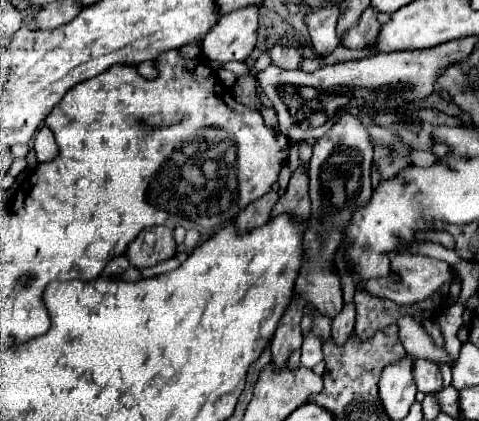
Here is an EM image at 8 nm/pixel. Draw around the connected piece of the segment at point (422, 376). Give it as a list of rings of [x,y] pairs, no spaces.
[[[415,360],[413,376],[415,376],[415,382],[417,382],[417,390],[423,392],[423,394],[437,392],[437,390],[443,388],[441,370],[439,370],[437,364],[433,364],[429,360]]]

